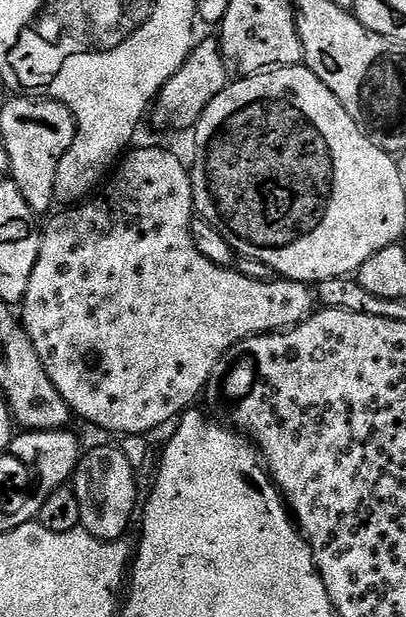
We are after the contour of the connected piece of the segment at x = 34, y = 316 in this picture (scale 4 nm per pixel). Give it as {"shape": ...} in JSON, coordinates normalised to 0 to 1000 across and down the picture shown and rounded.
{"shape":[[[347,238],[340,245],[325,245],[286,266],[273,288],[246,305],[244,313],[187,332],[163,334],[150,344],[143,340],[118,357],[123,361],[113,368],[108,363],[96,417],[86,423],[86,436],[76,436],[76,462],[67,462],[62,488],[47,498],[52,528],[71,541],[71,549],[86,559],[86,572],[96,572],[96,585],[106,585],[116,611],[126,611],[135,630],[155,643],[172,668],[187,677],[192,673],[259,699],[281,699],[281,707],[288,708],[365,707],[367,699],[384,692],[416,684],[424,687],[448,668],[483,655],[475,653],[483,647],[498,645],[530,592],[539,592],[544,580],[589,553],[616,549],[623,543],[670,543],[734,530],[776,502],[776,478],[764,460],[724,459],[719,452],[700,449],[638,455],[594,447],[579,436],[542,433],[510,423],[510,417],[500,417],[500,410],[480,404],[475,379],[466,374],[466,363],[480,348],[480,297],[478,292],[475,297],[466,292],[466,277],[446,266],[443,254],[397,238]]]}

